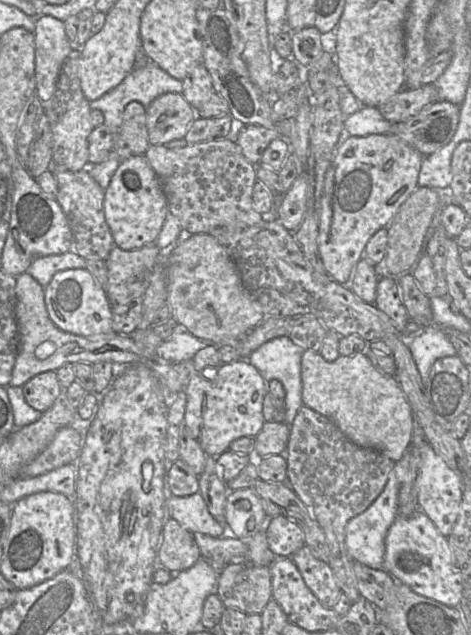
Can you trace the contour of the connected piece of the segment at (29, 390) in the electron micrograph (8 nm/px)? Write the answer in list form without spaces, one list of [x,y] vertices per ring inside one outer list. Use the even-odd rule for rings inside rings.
[[[56,371],[42,372],[22,386],[26,402],[41,413],[47,411],[62,393]]]

